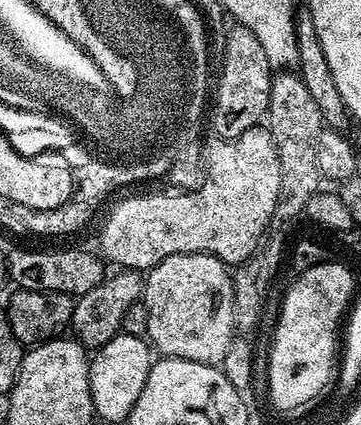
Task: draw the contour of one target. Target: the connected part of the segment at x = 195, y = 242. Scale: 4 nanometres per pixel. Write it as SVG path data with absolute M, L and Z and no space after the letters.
M264 125L246 129L246 133L233 139L217 138L215 142L208 149L206 147L205 183L198 190L170 193L172 195L132 195L109 213L100 231L98 248L99 254L109 264L117 263L117 268L144 273L158 266L166 257L182 253L206 253L229 265L248 262L272 226L272 214L278 205L282 185L278 149L274 145L274 137Z

